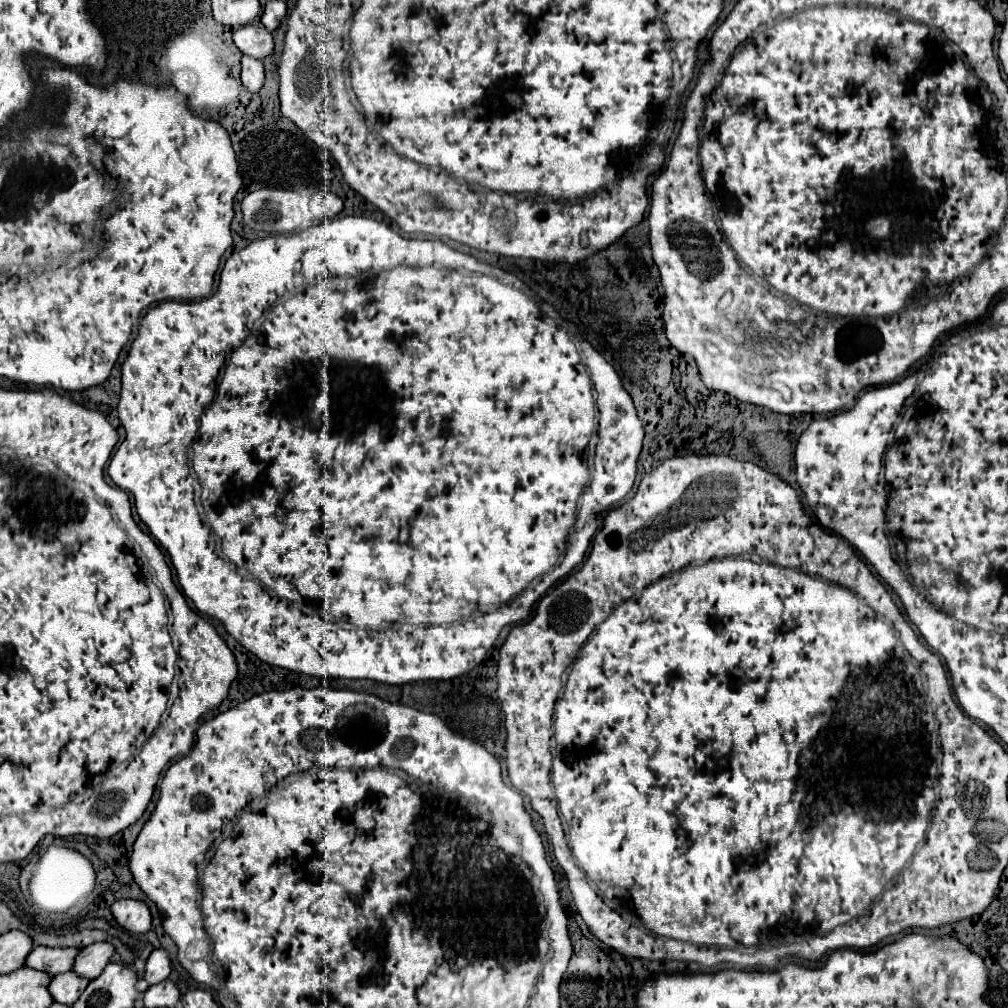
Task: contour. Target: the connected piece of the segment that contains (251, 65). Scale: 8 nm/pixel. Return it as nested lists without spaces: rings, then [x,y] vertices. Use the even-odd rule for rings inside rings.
[[[242,56],[242,84],[250,92],[258,92],[264,84],[264,66],[256,58]]]

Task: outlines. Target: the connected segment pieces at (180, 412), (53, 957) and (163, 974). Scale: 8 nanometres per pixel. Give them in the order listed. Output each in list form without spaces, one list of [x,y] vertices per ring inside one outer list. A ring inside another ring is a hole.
[[[346,216],[346,218],[336,218],[336,220],[324,220],[324,222],[322,222],[322,224],[318,224],[318,226],[312,226],[312,228],[308,228],[308,230],[304,230],[304,232],[298,232],[298,234],[276,234],[276,236],[268,236],[268,238],[264,238],[264,240],[254,240],[254,242],[252,242],[252,244],[250,244],[250,246],[246,246],[246,248],[244,248],[244,250],[238,250],[238,252],[232,252],[232,256],[230,256],[230,258],[228,258],[228,260],[226,260],[226,264],[224,264],[224,268],[222,268],[222,274],[220,274],[220,286],[218,286],[218,290],[216,290],[216,294],[214,294],[214,296],[210,296],[210,298],[204,298],[204,300],[196,300],[196,302],[162,302],[162,304],[158,304],[158,306],[154,306],[154,308],[150,308],[150,310],[148,310],[148,314],[146,314],[146,316],[144,316],[144,318],[142,318],[142,324],[140,324],[140,332],[138,332],[138,336],[136,336],[136,340],[134,340],[134,342],[132,342],[132,348],[130,348],[130,354],[128,354],[128,358],[126,358],[126,360],[124,360],[124,364],[122,364],[122,394],[120,394],[120,404],[118,404],[118,406],[117,406],[117,411],[118,411],[118,418],[120,418],[120,422],[122,422],[122,426],[124,426],[124,430],[126,430],[126,440],[124,440],[124,442],[122,442],[122,444],[120,444],[120,446],[118,446],[118,450],[116,450],[116,454],[114,454],[114,456],[112,456],[112,460],[110,460],[110,466],[108,466],[108,474],[110,474],[110,478],[112,478],[112,482],[114,482],[114,484],[116,484],[116,486],[118,486],[118,488],[120,488],[120,490],[124,490],[124,492],[128,492],[128,494],[132,494],[132,496],[134,496],[134,506],[136,506],[136,512],[138,512],[138,516],[140,516],[140,520],[142,520],[142,522],[144,522],[144,524],[146,524],[146,526],[148,526],[148,528],[150,528],[150,532],[152,532],[152,536],[154,536],[154,538],[156,538],[156,540],[158,540],[158,542],[160,542],[160,544],[162,544],[162,546],[164,546],[164,548],[166,548],[166,552],[168,552],[168,554],[170,554],[170,560],[172,560],[172,564],[174,564],[174,568],[176,568],[176,574],[178,574],[178,582],[180,582],[180,586],[182,586],[182,590],[184,590],[184,594],[186,594],[186,596],[188,596],[188,598],[190,598],[190,600],[192,600],[192,602],[194,602],[194,606],[196,606],[196,608],[198,608],[198,610],[200,610],[200,612],[202,612],[202,614],[208,614],[208,616],[212,616],[212,618],[216,618],[216,620],[220,620],[220,622],[222,622],[222,624],[224,624],[224,628],[226,628],[226,632],[228,632],[228,634],[230,634],[230,636],[232,636],[232,638],[234,638],[234,640],[236,640],[236,642],[240,642],[240,644],[242,644],[242,646],[244,646],[244,648],[246,648],[246,650],[248,650],[248,652],[252,652],[252,654],[254,654],[254,656],[256,656],[256,658],[258,658],[258,660],[262,660],[262,662],[266,662],[266,664],[270,664],[270,666],[278,666],[278,668],[286,668],[286,670],[290,670],[290,672],[298,672],[298,674],[306,674],[306,676],[320,676],[320,678],[364,678],[364,680],[376,680],[376,682],[382,682],[382,684],[390,684],[390,686],[404,686],[404,684],[414,684],[414,682],[426,682],[426,680],[438,680],[438,682],[448,682],[448,680],[454,680],[454,678],[456,678],[456,676],[462,676],[462,674],[468,674],[468,672],[470,672],[470,670],[472,670],[472,668],[476,668],[476,666],[480,666],[480,664],[482,664],[482,660],[484,660],[484,658],[486,658],[486,654],[488,654],[488,650],[490,650],[490,648],[492,648],[492,644],[494,644],[494,640],[496,640],[496,636],[498,636],[498,634],[500,634],[500,630],[502,630],[502,628],[504,628],[504,626],[506,626],[506,624],[514,624],[514,622],[520,622],[520,620],[524,620],[524,618],[528,618],[528,616],[530,616],[530,610],[532,610],[532,606],[534,606],[534,602],[536,602],[536,600],[538,600],[538,598],[540,598],[540,596],[544,596],[544,592],[546,592],[546,590],[548,590],[548,588],[550,588],[550,586],[552,586],[552,584],[556,584],[556,582],[558,582],[558,580],[562,580],[562,578],[564,578],[564,576],[568,576],[568,574],[570,574],[570,572],[573,572],[573,571],[574,571],[574,570],[575,570],[575,569],[576,569],[576,568],[577,568],[577,567],[578,567],[578,566],[579,566],[579,564],[580,564],[580,563],[582,563],[582,558],[584,558],[584,554],[586,554],[586,550],[588,550],[588,544],[590,544],[590,538],[592,538],[592,536],[594,536],[594,534],[596,534],[596,530],[598,530],[598,528],[600,528],[600,522],[602,522],[602,516],[604,516],[604,514],[606,514],[606,512],[608,512],[608,510],[612,510],[612,508],[614,508],[614,506],[616,506],[616,504],[620,504],[620,500],[624,500],[624,498],[626,498],[626,494],[628,494],[628,492],[630,492],[630,490],[632,490],[632,486],[634,486],[634,478],[636,478],[636,462],[638,462],[638,456],[640,456],[640,450],[642,450],[642,440],[644,440],[644,426],[642,426],[642,422],[640,422],[640,418],[639,418],[639,417],[638,417],[638,415],[637,415],[637,411],[636,411],[636,408],[635,408],[635,406],[634,406],[634,402],[632,402],[632,398],[630,398],[630,394],[628,394],[628,392],[626,392],[626,390],[624,390],[624,386],[622,386],[622,382],[620,382],[620,378],[618,378],[618,374],[616,374],[616,370],[614,370],[614,368],[612,368],[612,366],[610,366],[610,364],[608,364],[608,362],[606,362],[606,360],[604,360],[604,356],[602,356],[602,354],[600,354],[600,352],[598,352],[598,350],[596,350],[596,348],[592,348],[592,344],[589,344],[589,343],[587,343],[587,341],[586,341],[586,340],[585,340],[585,339],[583,339],[583,338],[582,338],[582,337],[581,337],[581,336],[580,336],[580,335],[579,335],[579,334],[578,334],[578,333],[577,333],[577,332],[576,332],[576,333],[574,333],[574,328],[575,328],[575,326],[574,326],[574,325],[573,325],[573,324],[572,324],[572,323],[570,323],[570,322],[568,322],[568,321],[567,321],[567,320],[565,320],[565,319],[563,319],[563,318],[561,318],[561,317],[560,317],[560,315],[559,315],[559,314],[558,314],[558,312],[556,312],[556,311],[555,311],[555,312],[552,312],[552,313],[549,313],[549,311],[547,311],[547,310],[548,310],[548,309],[546,309],[546,308],[545,308],[545,307],[543,307],[543,304],[540,304],[540,303],[539,303],[539,302],[536,302],[536,301],[540,301],[540,299],[538,299],[538,297],[536,297],[536,295],[535,295],[535,294],[534,294],[534,293],[533,293],[533,292],[532,292],[532,291],[531,291],[531,290],[530,290],[530,289],[529,289],[529,287],[528,287],[528,286],[527,286],[527,285],[526,285],[526,284],[524,284],[524,283],[523,283],[523,282],[522,282],[522,281],[521,281],[521,280],[520,280],[520,279],[519,279],[519,284],[517,284],[517,285],[516,285],[516,284],[504,284],[504,282],[502,282],[502,280],[496,280],[496,278],[494,278],[494,277],[493,277],[493,276],[492,276],[492,275],[496,275],[496,276],[500,276],[500,275],[515,275],[515,274],[513,274],[513,273],[511,273],[511,272],[508,272],[508,271],[507,271],[507,270],[504,270],[504,269],[502,269],[502,268],[499,268],[499,267],[495,267],[495,266],[491,266],[491,265],[490,265],[490,264],[488,264],[488,263],[485,263],[485,262],[481,262],[481,261],[479,261],[479,260],[477,260],[477,259],[476,259],[476,258],[474,258],[474,257],[473,257],[473,256],[471,256],[471,255],[468,255],[468,254],[465,254],[465,253],[464,253],[464,252],[458,252],[458,250],[453,250],[453,249],[452,249],[452,248],[450,248],[450,246],[446,246],[446,244],[442,244],[442,242],[436,242],[436,240],[408,240],[408,238],[402,238],[402,236],[398,236],[398,234],[396,234],[396,232],[394,232],[394,230],[390,230],[390,228],[388,228],[388,226],[386,226],[386,224],[382,224],[382,222],[376,222],[376,220],[372,220],[372,218],[364,218],[364,216]],[[284,294],[287,294],[287,296],[291,296],[291,298],[288,298],[288,300],[284,300],[284,302],[278,302],[278,304],[276,304],[276,306],[272,306],[272,308],[270,308],[270,310],[268,310],[268,314],[266,314],[266,320],[265,320],[265,318],[264,318],[264,317],[262,317],[262,314],[264,314],[264,310],[266,310],[266,308],[268,308],[268,306],[270,306],[270,304],[272,304],[272,302],[274,302],[274,300],[278,300],[278,296],[283,296],[283,295],[284,295]],[[226,352],[232,352],[232,358],[230,358],[230,364],[228,364],[228,366],[226,366],[226,370],[224,370],[224,376],[222,376],[222,373],[220,373],[220,374],[219,374],[219,376],[218,376],[218,372],[220,372],[220,368],[222,368],[222,366],[224,366],[224,362],[226,362]],[[216,376],[218,376],[218,383],[219,383],[219,382],[220,382],[220,392],[218,392],[218,396],[216,396],[216,400],[214,400],[214,404],[212,404],[212,406],[210,406],[210,410],[208,410],[208,412],[204,412],[204,408],[206,408],[206,406],[208,406],[208,404],[210,404],[210,402],[212,402],[212,380],[216,380]],[[598,415],[600,415],[600,430],[598,430],[598,436],[600,436],[600,440],[598,440],[598,446],[596,446],[596,472],[594,472],[594,474],[592,474],[592,484],[590,484],[590,488],[588,488],[588,490],[586,490],[586,492],[584,492],[584,488],[586,488],[586,486],[588,486],[588,480],[590,480],[590,472],[588,472],[588,442],[590,442],[590,438],[591,438],[591,437],[592,437],[592,436],[593,436],[593,435],[594,435],[594,434],[597,434],[597,429],[598,429],[598,428],[599,428],[599,417],[598,417]],[[198,420],[200,420],[200,436],[198,436],[198,438],[194,438],[194,440],[192,440],[192,436],[194,436],[194,434],[196,434],[196,430],[198,430]],[[190,442],[192,442],[192,452],[194,452],[194,456],[192,456],[192,470],[194,470],[194,474],[196,474],[196,478],[198,478],[198,482],[200,482],[200,486],[202,486],[202,492],[200,492],[200,502],[202,502],[202,508],[204,508],[204,510],[206,510],[206,512],[204,512],[204,514],[206,514],[206,518],[208,518],[208,524],[210,524],[210,527],[209,527],[209,528],[206,528],[206,526],[204,526],[204,524],[202,524],[202,520],[200,520],[200,514],[198,514],[198,510],[196,510],[196,504],[194,504],[194,484],[196,484],[196,478],[192,478],[192,476],[190,476],[190,468],[188,468],[188,462],[186,462],[186,448],[188,448],[188,446],[190,446]],[[580,492],[584,492],[584,494],[582,494],[582,500],[580,500],[580,512],[578,512],[578,520],[576,520],[576,506],[578,506],[578,498],[580,498]],[[540,576],[544,576],[544,580],[540,580],[540,584],[534,584],[534,586],[532,586],[532,588],[528,588],[528,584],[530,584],[530,582],[532,582],[532,580],[536,580],[536,578],[540,578]]]
[[[36,946],[32,948],[32,952],[28,954],[24,966],[32,968],[32,970],[40,970],[46,972],[50,976],[56,974],[64,974],[68,970],[72,970],[74,966],[74,958],[78,954],[78,948],[46,948],[46,946]]]
[[[160,948],[160,950],[154,950],[148,960],[146,960],[146,970],[144,970],[144,980],[152,986],[152,984],[158,984],[162,982],[164,978],[168,978],[170,974],[170,962],[168,962],[168,956],[166,952]]]

